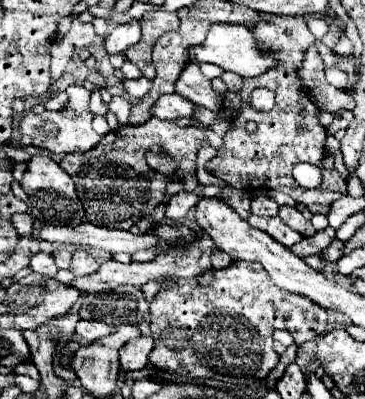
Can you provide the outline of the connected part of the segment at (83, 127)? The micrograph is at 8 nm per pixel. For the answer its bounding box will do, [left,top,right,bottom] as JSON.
[22,87,102,153]

